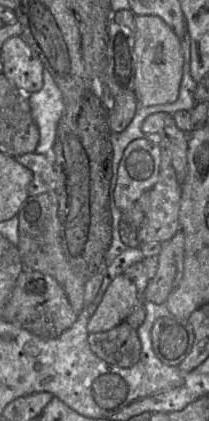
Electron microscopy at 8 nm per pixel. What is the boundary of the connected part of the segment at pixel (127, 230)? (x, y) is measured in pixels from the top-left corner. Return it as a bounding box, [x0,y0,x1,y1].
[119,191,150,248]

